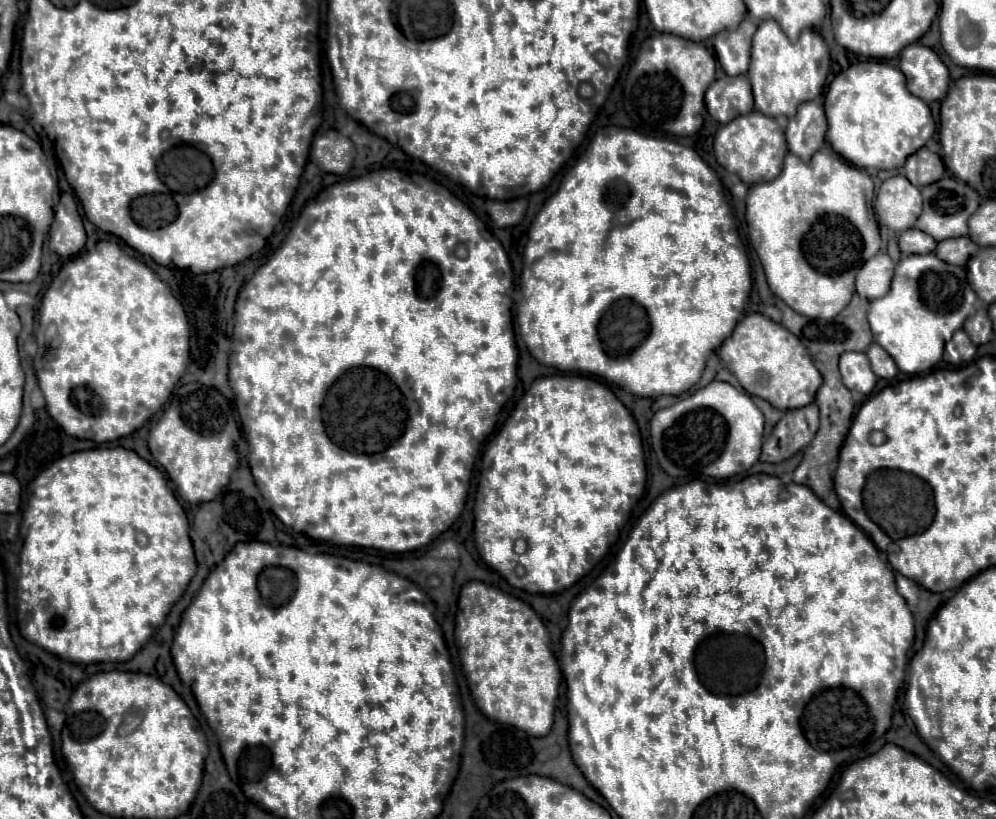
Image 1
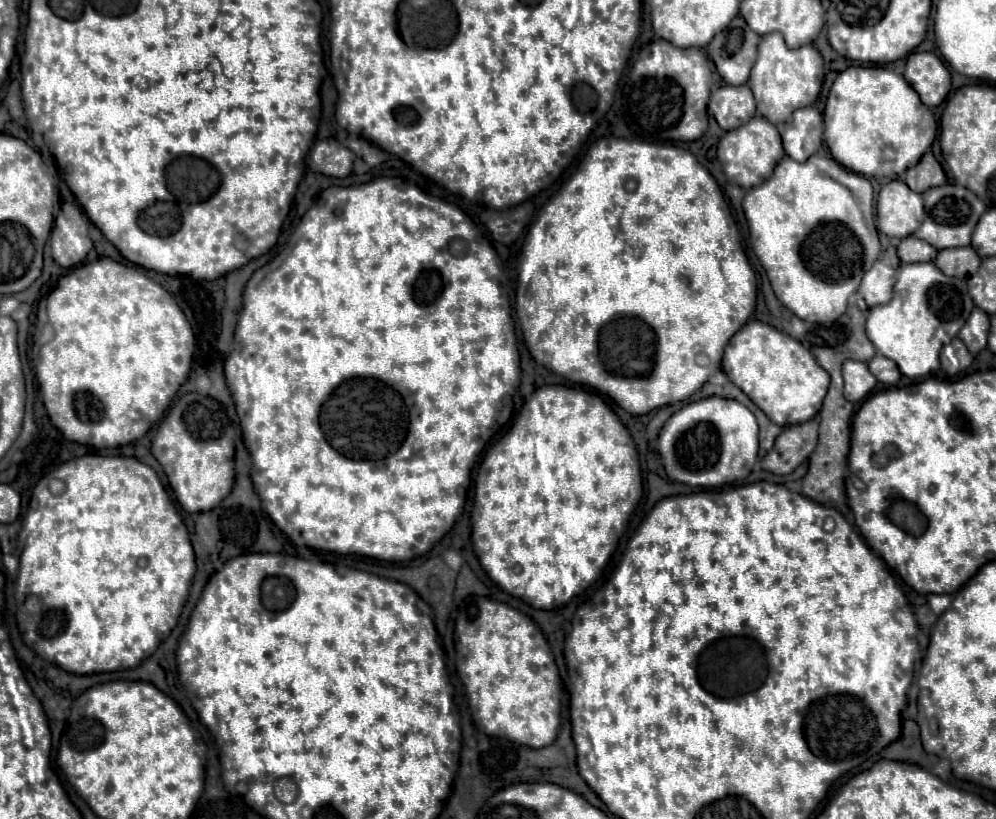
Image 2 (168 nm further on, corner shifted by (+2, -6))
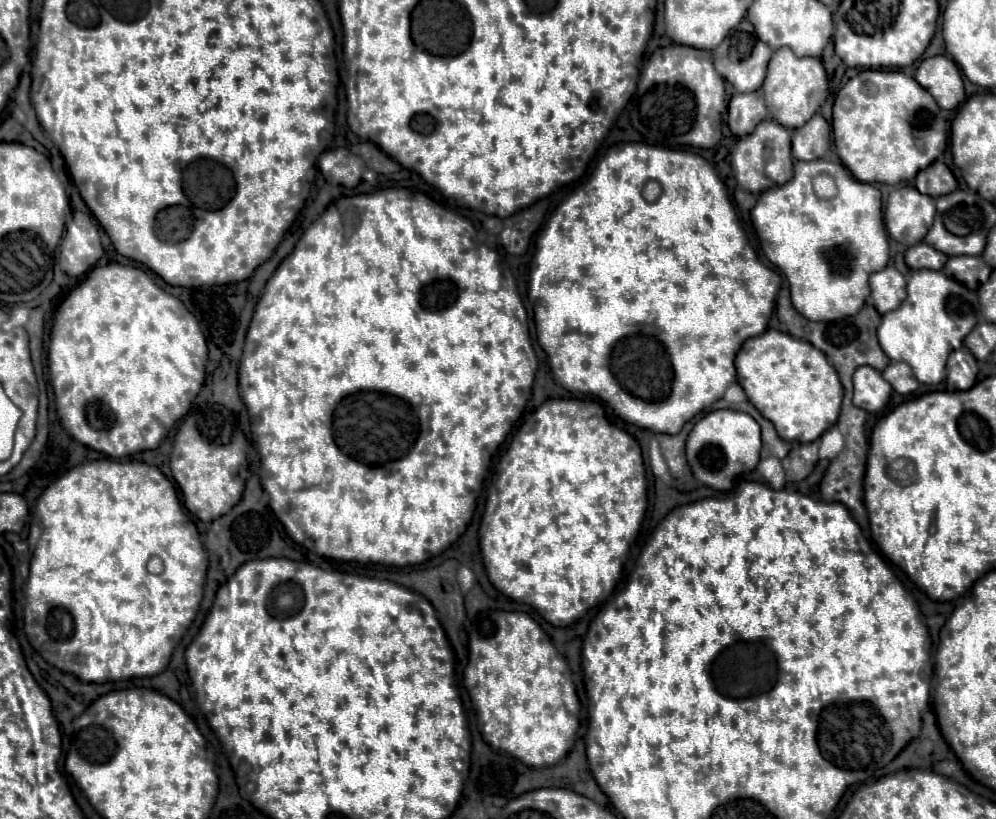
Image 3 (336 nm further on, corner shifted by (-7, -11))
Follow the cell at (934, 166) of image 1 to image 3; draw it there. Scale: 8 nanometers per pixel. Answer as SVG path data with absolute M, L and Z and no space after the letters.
M934 162L932 166L928 166L926 170L922 170L916 176L916 188L922 194L938 198L942 194L954 192L958 188L958 184L956 184L954 174L950 172L950 168L944 162Z

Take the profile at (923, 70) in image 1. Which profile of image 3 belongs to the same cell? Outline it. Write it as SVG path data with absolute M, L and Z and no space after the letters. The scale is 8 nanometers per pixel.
M932 56L922 60L914 78L944 110L954 110L966 98L960 70L954 60L946 56Z

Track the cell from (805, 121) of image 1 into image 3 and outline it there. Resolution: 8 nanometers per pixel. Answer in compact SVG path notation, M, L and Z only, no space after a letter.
M816 114L804 124L802 128L796 128L792 134L792 156L796 160L816 160L822 158L830 148L830 126L822 118L822 114Z

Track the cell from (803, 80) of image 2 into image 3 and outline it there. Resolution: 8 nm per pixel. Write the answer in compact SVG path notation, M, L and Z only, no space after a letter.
M780 48L774 52L768 64L768 76L762 86L766 106L772 118L784 128L800 128L806 124L822 106L828 94L828 78L820 58L798 58L790 48Z

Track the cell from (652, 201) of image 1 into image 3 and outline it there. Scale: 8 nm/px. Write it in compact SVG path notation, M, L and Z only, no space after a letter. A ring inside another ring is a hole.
M632 142L611 147L600 160L598 168L592 172L590 180L558 206L548 224L538 234L536 256L531 264L529 299L533 303L538 342L548 354L550 368L558 384L562 384L570 392L592 394L600 398L612 408L618 418L630 424L652 430L656 434L676 434L688 420L720 400L726 388L736 382L736 352L740 350L740 344L744 344L744 340L758 336L768 328L768 320L774 310L774 300L780 286L780 274L764 266L748 244L748 238L738 224L728 190L712 164L685 149ZM648 180L656 180L664 188L662 196L656 202L646 202L642 198L642 188Z

